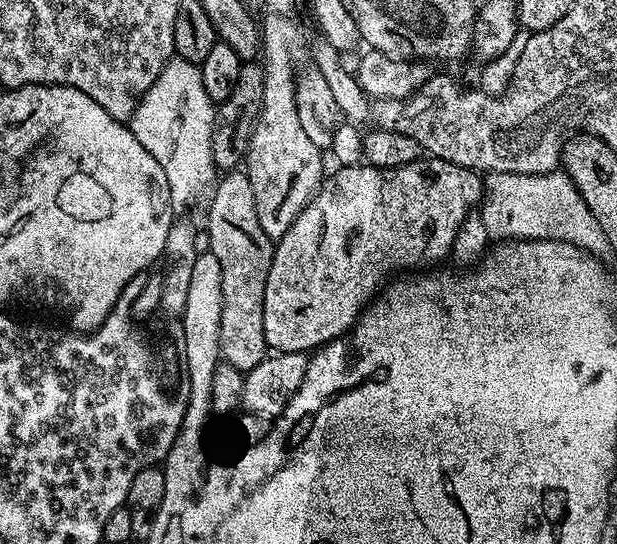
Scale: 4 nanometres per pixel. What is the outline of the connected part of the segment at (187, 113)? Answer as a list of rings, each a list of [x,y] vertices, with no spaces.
[[[180,58],[170,60],[168,66],[159,74],[159,78],[155,78],[155,82],[141,96],[137,109],[133,111],[131,127],[135,138],[143,142],[147,154],[151,154],[151,158],[155,158],[159,166],[163,166],[163,174],[167,174],[169,201],[173,204],[174,209],[181,210],[187,207],[204,190],[205,183],[212,174],[215,174],[211,154],[215,127],[215,104],[203,88],[200,67]]]

